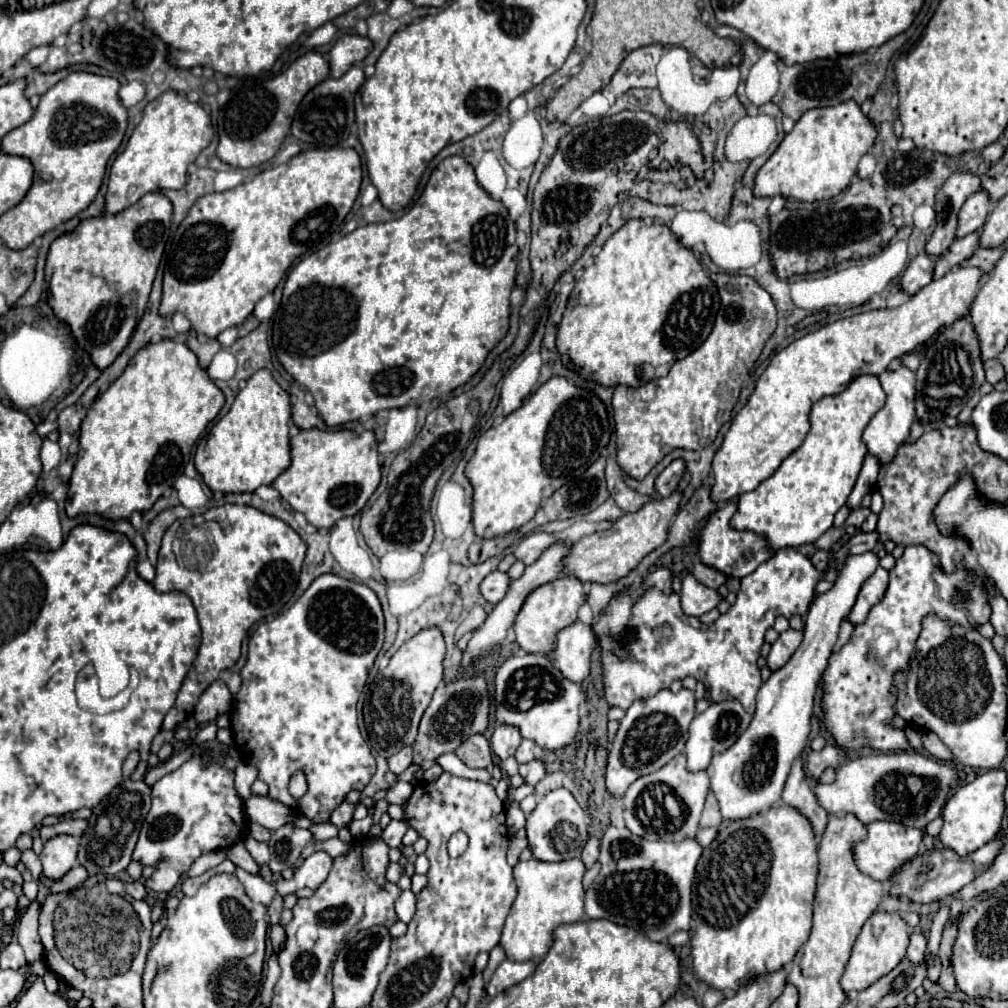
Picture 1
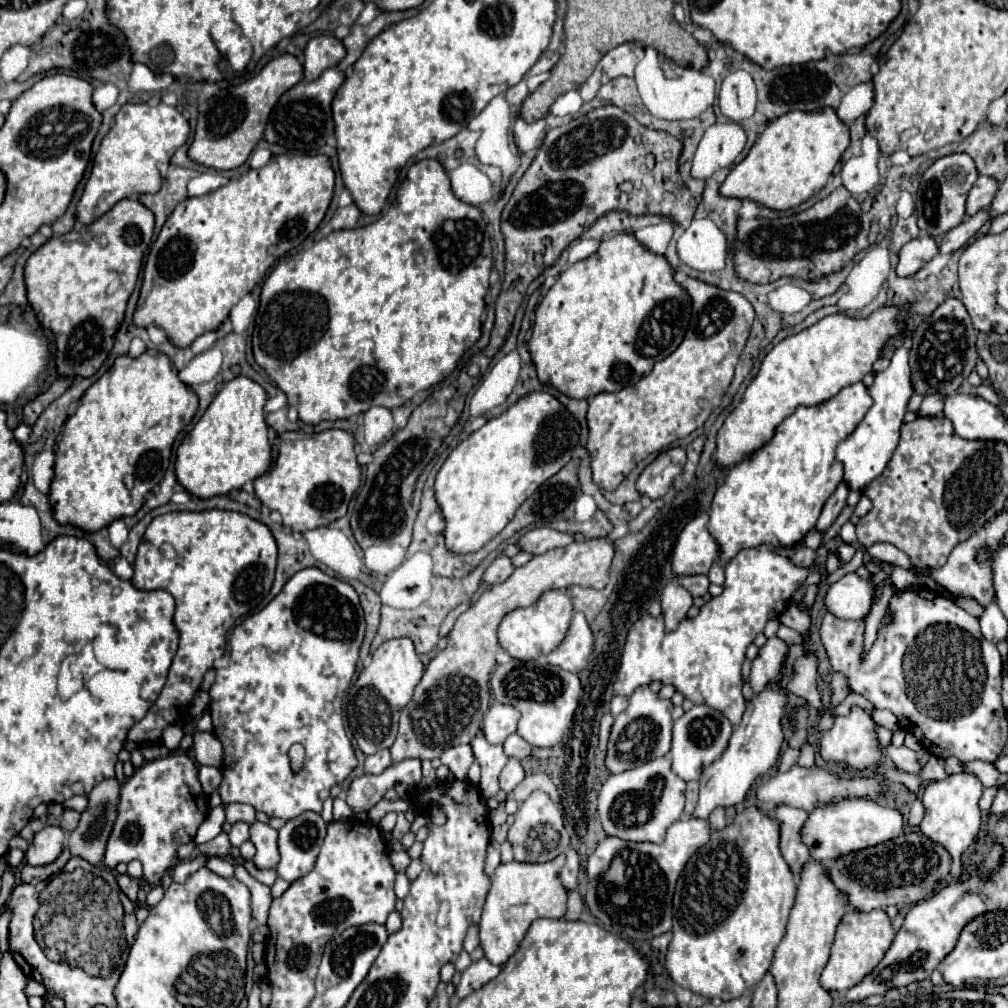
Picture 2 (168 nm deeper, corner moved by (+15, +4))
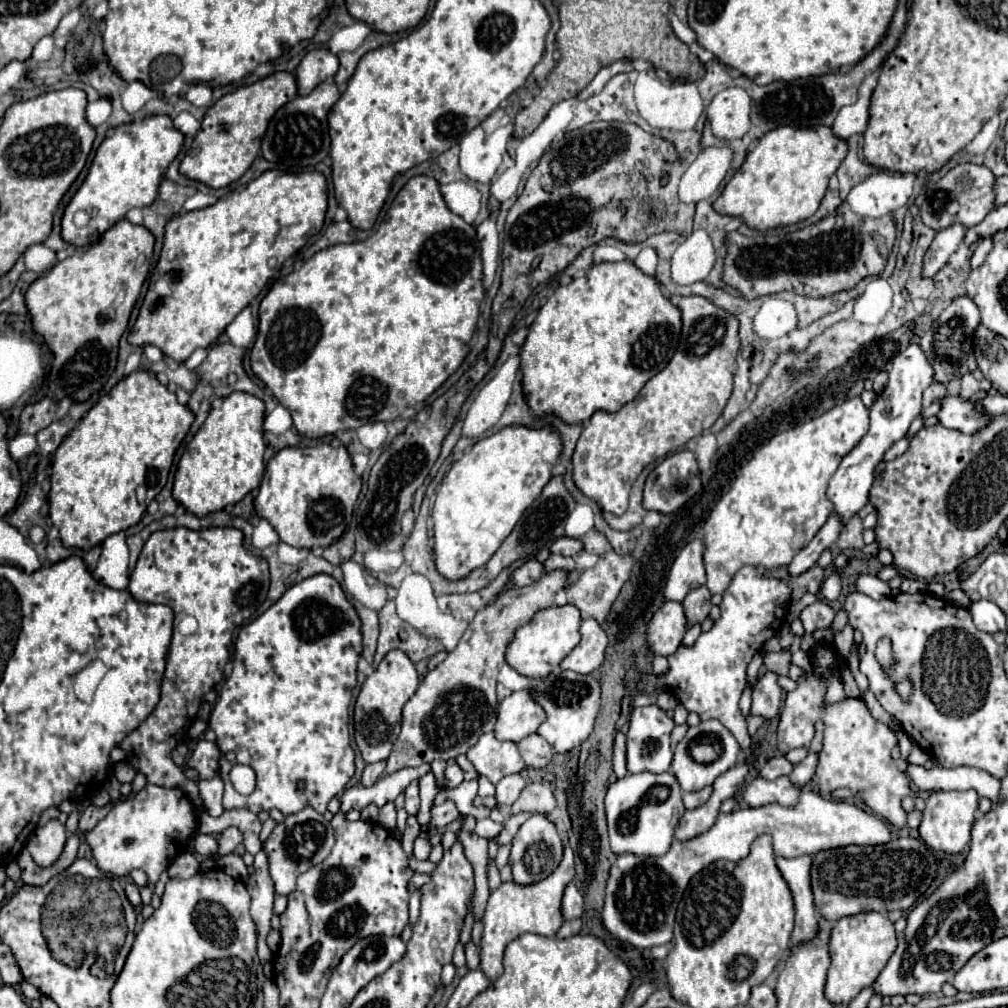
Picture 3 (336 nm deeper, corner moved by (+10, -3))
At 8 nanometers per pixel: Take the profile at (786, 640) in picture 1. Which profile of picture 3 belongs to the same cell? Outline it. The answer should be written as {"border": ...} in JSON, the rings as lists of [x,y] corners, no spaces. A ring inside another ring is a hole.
{"border":[[[766,673],[760,677],[752,691],[752,715],[764,717],[770,721],[772,717],[778,715],[782,705],[782,689],[776,681],[776,673]]]}

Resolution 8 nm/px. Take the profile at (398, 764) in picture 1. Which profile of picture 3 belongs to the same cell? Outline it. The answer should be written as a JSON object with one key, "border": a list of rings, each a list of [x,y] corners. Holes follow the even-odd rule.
{"border":[[[378,761],[378,763],[372,763],[372,765],[366,765],[366,767],[364,767],[364,773],[362,773],[360,783],[362,783],[364,787],[368,787],[368,785],[376,783],[376,781],[378,781],[378,777],[384,773],[384,767],[386,767],[386,763],[384,763],[384,761]]]}

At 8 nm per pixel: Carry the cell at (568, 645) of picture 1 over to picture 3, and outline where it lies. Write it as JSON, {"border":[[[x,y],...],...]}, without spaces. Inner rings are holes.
{"border":[[[596,619],[582,621],[580,635],[580,643],[570,651],[570,655],[560,663],[560,667],[588,675],[602,665],[608,637]]]}

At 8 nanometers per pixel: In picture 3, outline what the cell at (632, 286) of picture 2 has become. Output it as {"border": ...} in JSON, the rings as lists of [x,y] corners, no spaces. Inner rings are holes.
{"border":[[[622,261],[622,263],[596,263],[590,267],[590,271],[586,271],[584,275],[572,279],[572,283],[568,285],[560,285],[554,295],[544,303],[544,307],[538,311],[534,323],[530,325],[528,337],[520,349],[520,371],[522,371],[522,393],[526,399],[526,405],[530,409],[532,417],[544,417],[544,415],[556,415],[558,419],[562,419],[564,423],[570,425],[578,425],[584,423],[586,419],[590,419],[596,411],[608,411],[614,413],[618,409],[622,409],[626,403],[630,403],[640,389],[644,387],[646,381],[650,381],[658,371],[662,371],[666,367],[666,363],[672,359],[674,349],[680,341],[680,331],[682,331],[682,317],[678,307],[674,307],[670,303],[670,299],[666,299],[656,283],[654,277],[644,275],[640,269],[634,267],[634,263],[630,261]]]}

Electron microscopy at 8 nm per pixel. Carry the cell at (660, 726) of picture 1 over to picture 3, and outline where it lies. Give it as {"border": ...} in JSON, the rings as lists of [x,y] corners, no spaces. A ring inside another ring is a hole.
{"border":[[[658,705],[636,707],[630,717],[630,729],[626,733],[628,743],[628,771],[630,773],[664,773],[670,769],[672,763],[672,749],[670,749],[670,733],[674,729],[674,721],[666,717],[666,713]]]}

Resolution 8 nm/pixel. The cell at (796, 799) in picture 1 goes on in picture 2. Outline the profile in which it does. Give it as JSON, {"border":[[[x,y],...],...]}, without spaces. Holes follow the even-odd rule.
{"border":[[[779,804],[777,808],[773,808],[773,814],[781,822],[781,854],[797,874],[809,860],[809,848],[801,844],[801,824],[805,824],[807,812],[799,808],[785,808],[785,804]]]}

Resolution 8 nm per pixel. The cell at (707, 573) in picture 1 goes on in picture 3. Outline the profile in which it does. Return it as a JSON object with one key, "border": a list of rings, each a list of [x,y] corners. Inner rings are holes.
{"border":[[[698,587],[698,589],[694,589],[694,591],[688,593],[688,597],[686,597],[684,603],[682,603],[682,605],[684,605],[684,611],[686,611],[688,627],[704,623],[704,619],[706,619],[708,613],[710,613],[710,607],[712,607],[710,597],[712,597],[712,595],[710,595],[708,587]]]}

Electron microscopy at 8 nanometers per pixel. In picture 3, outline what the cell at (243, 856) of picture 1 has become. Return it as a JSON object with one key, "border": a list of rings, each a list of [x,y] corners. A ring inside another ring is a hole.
{"border":[[[196,835],[196,853],[200,853],[202,857],[210,857],[216,855],[216,851],[218,851],[218,843],[214,835]]]}

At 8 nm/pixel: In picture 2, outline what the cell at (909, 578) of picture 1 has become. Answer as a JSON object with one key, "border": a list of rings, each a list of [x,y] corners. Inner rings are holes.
{"border":[[[887,744],[885,746],[885,754],[893,760],[893,764],[903,770],[903,772],[917,772],[919,770],[919,762],[913,750],[909,750],[907,746],[893,746]]]}

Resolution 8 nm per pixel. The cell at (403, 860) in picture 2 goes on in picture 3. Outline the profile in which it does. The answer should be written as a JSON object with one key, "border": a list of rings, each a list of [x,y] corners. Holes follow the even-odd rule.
{"border":[[[416,837],[416,841],[414,841],[414,857],[416,857],[418,861],[428,859],[430,849],[432,849],[432,845],[430,845],[428,839],[424,839],[424,837]]]}

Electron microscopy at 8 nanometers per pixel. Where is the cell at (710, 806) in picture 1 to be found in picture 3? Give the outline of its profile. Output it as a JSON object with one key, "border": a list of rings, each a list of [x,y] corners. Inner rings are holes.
{"border":[[[710,785],[710,787],[704,787],[704,789],[700,789],[700,791],[694,791],[694,793],[684,793],[684,795],[682,795],[684,807],[686,807],[686,809],[696,809],[696,807],[700,807],[702,803],[708,801],[710,793],[712,793],[712,785]]]}

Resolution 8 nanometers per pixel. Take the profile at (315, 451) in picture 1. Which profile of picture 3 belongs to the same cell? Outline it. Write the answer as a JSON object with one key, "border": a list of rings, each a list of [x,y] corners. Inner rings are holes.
{"border":[[[328,443],[316,447],[286,447],[278,451],[266,465],[266,473],[258,487],[258,495],[254,499],[254,511],[268,519],[268,523],[276,529],[282,543],[298,547],[298,549],[314,549],[314,547],[330,547],[352,521],[352,511],[358,501],[362,487],[362,479],[354,473],[352,459],[344,445],[332,447]]]}

